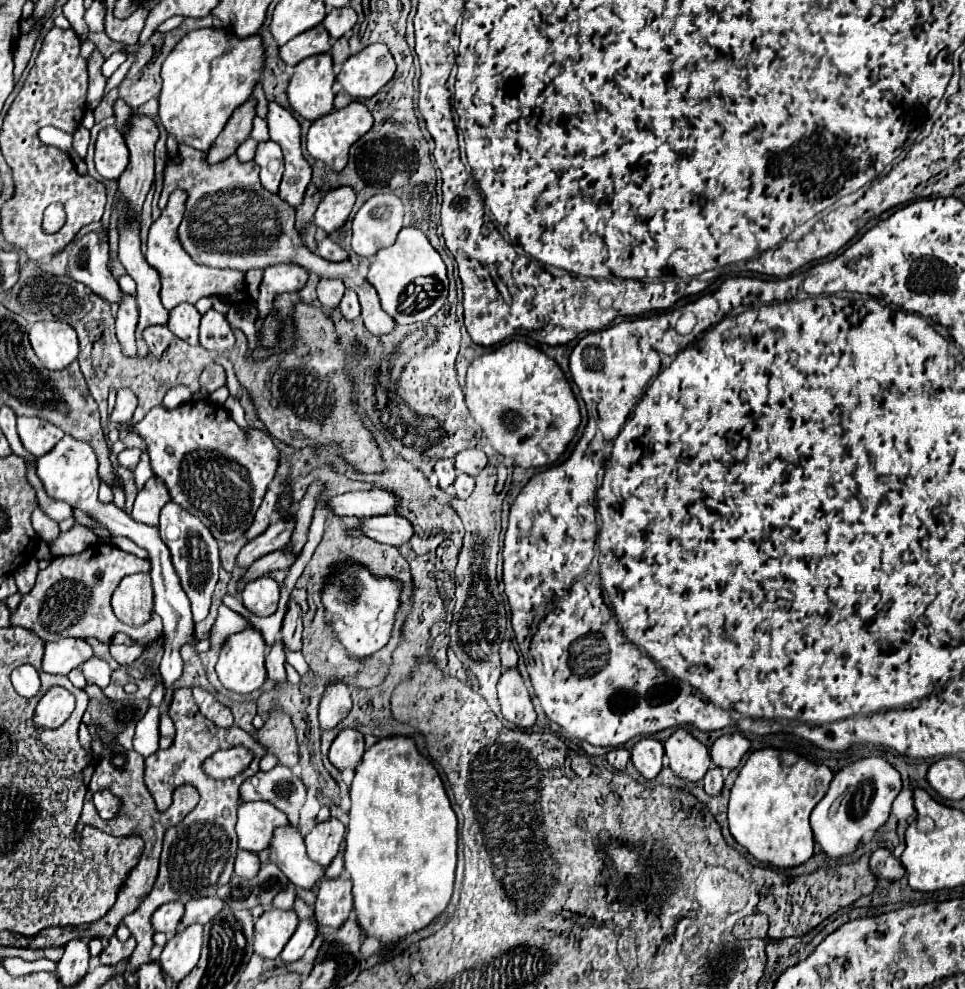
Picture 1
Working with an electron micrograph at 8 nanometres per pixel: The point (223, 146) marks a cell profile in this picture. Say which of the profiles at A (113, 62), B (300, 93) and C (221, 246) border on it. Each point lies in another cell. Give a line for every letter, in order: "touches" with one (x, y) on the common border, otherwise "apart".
A: apart
B: apart
C: touches (219, 160)

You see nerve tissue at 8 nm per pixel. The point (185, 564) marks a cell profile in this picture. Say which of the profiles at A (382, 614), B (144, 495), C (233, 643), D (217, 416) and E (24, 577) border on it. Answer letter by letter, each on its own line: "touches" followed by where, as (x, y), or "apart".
A: apart
B: touches (160, 512)
C: apart
D: touches (198, 518)
E: apart

